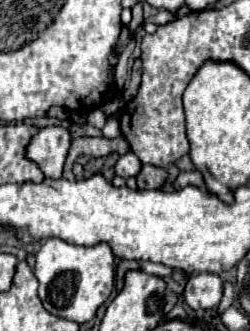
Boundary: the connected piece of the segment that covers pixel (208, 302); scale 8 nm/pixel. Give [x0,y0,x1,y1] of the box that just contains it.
[185,273,223,311]

